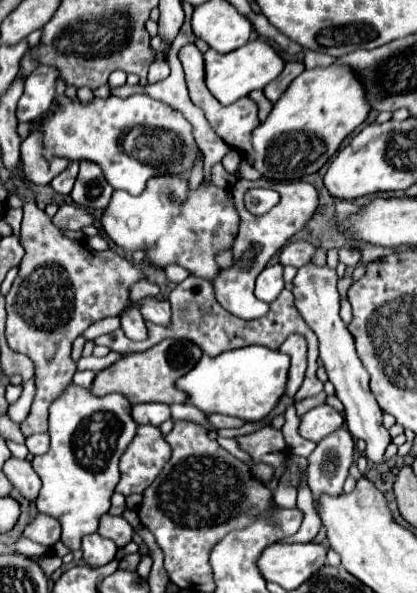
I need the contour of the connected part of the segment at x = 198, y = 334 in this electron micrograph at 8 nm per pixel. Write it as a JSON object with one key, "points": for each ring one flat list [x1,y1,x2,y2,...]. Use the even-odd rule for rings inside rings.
{"points":[[189,275,183,283,181,283,181,323,179,323,179,317,171,323,171,327,161,327,161,325,153,325,153,323,147,323,147,329,149,329,149,341,135,342,125,337,121,328,118,328,112,334,102,335,95,339,97,345,106,346,112,348,115,345,115,339,118,336,123,336,123,355,125,353,131,353,131,351,143,351,143,349,149,349,151,345,167,339,167,337,173,337,173,339,189,339,193,341,195,345,199,345,203,349,203,353,207,353,209,357,213,355,219,355,223,351,229,351,229,349,241,349,241,347,247,347,247,345,265,345,269,349,279,349,279,345,293,333,297,335,303,335,307,339,307,345,309,345,309,367,307,367,307,381,301,385,301,389,297,391,297,395,293,397,295,403,301,401,301,399,307,399,307,397,313,397,313,395,319,395,323,391,323,383,317,379,316,371,318,369,318,339,309,329,309,325,305,325,303,317,297,313,295,309,295,303,293,303,293,293,283,289,281,295,271,303,269,307,269,313,263,315,261,319,255,319,255,321,245,321,245,319,239,319,235,315,231,315,229,311,225,311,213,297,213,285,207,281,207,279,201,279,201,277,193,277]]}

